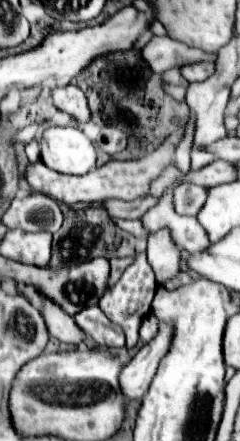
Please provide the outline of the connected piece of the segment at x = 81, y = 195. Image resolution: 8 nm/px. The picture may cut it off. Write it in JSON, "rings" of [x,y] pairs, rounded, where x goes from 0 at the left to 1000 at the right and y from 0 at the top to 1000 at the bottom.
{"rings":[[[775,286],[733,295],[708,313],[692,313],[675,322],[675,331],[658,331],[658,340],[642,340],[633,349],[583,358],[583,363],[525,363],[525,367],[450,367],[417,381],[392,381],[392,390],[367,390],[358,399],[258,399],[208,381],[192,381],[175,367],[158,372],[125,372],[117,381],[117,413],[125,422],[158,422],[158,431],[242,458],[267,463],[325,463],[325,458],[425,458],[450,449],[492,449],[492,454],[567,454],[567,449],[600,449],[625,435],[625,417],[717,372],[725,358],[725,340],[733,340],[733,322],[775,304]]]}

